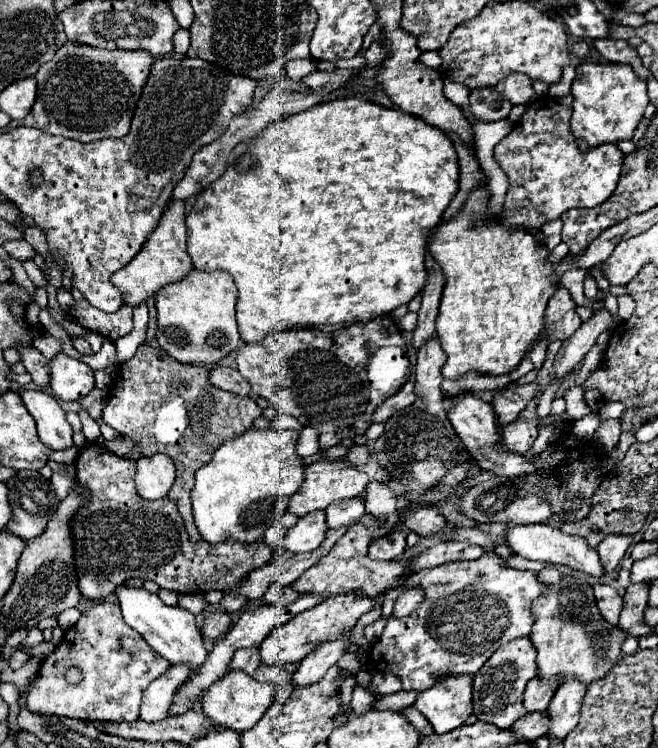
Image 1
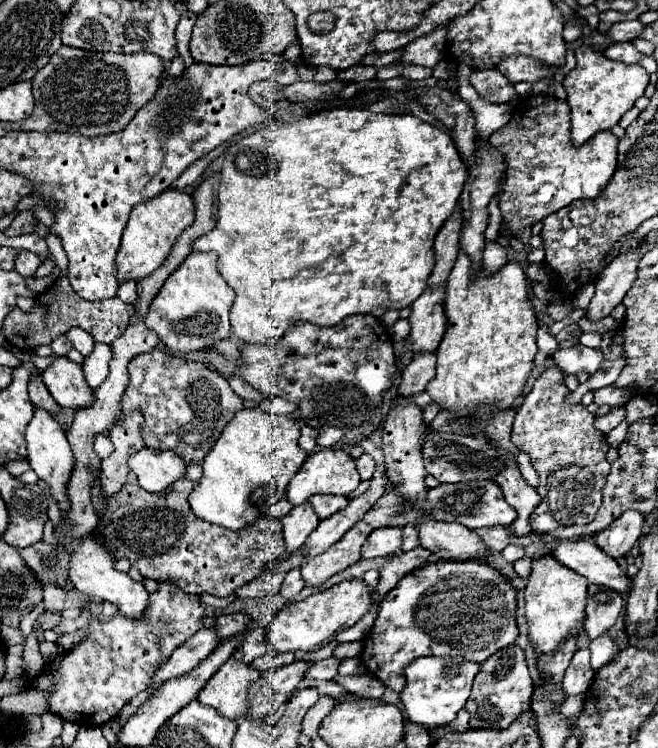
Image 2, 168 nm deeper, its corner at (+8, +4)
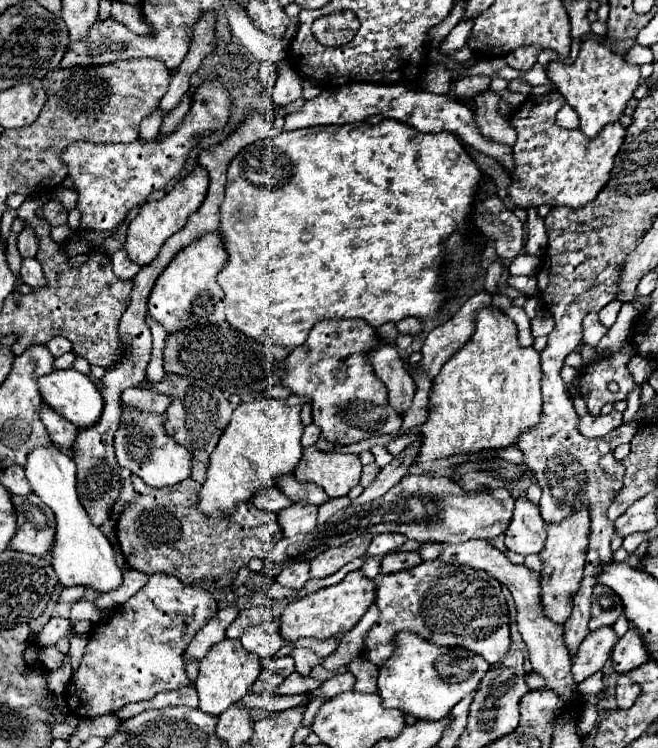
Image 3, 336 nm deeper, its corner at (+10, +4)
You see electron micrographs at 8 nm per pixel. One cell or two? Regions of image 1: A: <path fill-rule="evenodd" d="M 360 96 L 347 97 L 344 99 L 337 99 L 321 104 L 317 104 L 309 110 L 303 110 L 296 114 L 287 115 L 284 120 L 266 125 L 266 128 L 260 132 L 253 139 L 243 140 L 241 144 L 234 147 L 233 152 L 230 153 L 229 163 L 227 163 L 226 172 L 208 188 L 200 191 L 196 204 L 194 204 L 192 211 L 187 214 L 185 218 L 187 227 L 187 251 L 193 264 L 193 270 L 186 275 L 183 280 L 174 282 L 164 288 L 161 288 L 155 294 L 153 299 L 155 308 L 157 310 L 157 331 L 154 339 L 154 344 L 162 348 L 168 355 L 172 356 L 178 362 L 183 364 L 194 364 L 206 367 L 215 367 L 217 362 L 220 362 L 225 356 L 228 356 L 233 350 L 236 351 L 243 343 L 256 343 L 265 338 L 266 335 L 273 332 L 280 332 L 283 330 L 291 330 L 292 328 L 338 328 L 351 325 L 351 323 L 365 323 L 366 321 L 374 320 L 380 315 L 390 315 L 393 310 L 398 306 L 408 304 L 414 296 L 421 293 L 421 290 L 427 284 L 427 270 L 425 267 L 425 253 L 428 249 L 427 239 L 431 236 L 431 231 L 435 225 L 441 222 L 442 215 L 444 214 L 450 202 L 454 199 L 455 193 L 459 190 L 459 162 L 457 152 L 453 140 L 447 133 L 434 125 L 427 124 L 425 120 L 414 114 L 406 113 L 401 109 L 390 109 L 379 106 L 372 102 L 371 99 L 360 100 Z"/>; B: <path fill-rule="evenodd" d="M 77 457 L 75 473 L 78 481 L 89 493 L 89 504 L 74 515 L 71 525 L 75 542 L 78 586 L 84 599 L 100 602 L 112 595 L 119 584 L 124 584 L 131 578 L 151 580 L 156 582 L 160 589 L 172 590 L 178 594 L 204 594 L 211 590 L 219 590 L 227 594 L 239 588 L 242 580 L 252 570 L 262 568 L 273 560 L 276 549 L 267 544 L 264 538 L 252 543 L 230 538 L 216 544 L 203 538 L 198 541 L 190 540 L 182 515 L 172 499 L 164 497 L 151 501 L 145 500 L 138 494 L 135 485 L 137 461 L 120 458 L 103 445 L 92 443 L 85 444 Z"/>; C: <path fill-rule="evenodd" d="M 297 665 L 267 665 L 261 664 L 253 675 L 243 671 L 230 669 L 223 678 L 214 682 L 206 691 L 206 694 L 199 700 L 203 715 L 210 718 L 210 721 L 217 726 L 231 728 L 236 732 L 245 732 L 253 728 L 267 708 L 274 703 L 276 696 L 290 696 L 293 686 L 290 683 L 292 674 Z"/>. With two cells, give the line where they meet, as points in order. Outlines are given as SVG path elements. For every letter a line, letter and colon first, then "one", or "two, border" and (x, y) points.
A: two, border (193, 268), (206, 271), (222, 269), (231, 276), (237, 289), (234, 317), (243, 342)
B: one
C: two, border (253, 675), (260, 682), (270, 682), (275, 687), (276, 693)

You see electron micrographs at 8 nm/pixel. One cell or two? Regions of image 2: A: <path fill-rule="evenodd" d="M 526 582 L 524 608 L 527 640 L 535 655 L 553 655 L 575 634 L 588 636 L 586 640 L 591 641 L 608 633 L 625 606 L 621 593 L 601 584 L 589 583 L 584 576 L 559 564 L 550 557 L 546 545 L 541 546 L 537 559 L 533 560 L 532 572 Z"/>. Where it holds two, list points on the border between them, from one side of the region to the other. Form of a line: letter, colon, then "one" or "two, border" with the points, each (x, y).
A: two, border (589, 583), (586, 587), (583, 634)

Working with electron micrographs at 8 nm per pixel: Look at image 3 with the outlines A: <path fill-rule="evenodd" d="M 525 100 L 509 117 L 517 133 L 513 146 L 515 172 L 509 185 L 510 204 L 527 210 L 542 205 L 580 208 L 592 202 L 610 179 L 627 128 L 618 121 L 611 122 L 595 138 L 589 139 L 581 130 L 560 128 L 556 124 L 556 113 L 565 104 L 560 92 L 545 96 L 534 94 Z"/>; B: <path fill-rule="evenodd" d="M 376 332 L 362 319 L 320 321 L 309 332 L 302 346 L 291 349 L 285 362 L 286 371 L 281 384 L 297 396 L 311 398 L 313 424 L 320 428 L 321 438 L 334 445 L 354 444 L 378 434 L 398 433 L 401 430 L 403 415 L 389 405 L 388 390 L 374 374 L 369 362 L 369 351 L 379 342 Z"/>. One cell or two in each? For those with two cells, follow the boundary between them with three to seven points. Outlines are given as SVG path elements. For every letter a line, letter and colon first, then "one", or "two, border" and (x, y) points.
A: one
B: one

